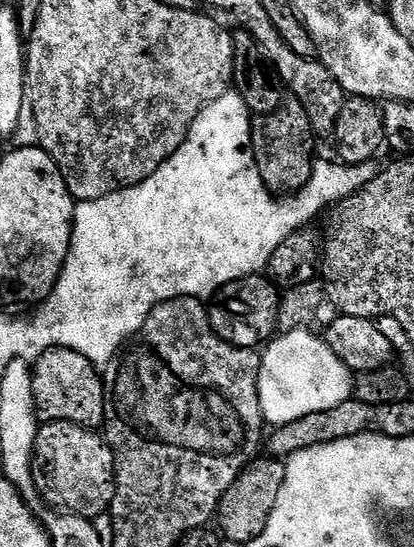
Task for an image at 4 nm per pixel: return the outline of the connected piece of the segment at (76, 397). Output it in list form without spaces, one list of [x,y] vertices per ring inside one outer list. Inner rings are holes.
[[[61,347],[47,349],[34,362],[34,368],[32,370],[34,399],[36,400],[37,410],[48,421],[72,421],[75,425],[85,427],[91,426],[93,424],[91,422],[92,420],[96,420],[98,423],[104,421],[104,402],[106,400],[104,381],[102,377],[99,377],[92,370],[91,364],[93,365],[93,362],[85,354],[75,353],[73,349],[63,349]]]

